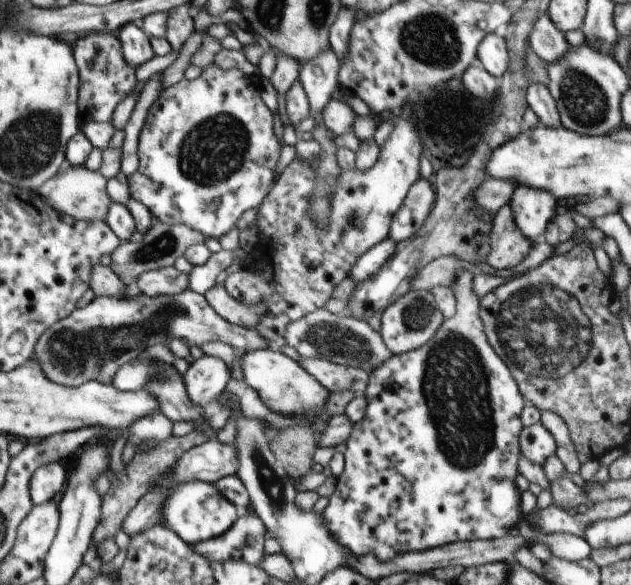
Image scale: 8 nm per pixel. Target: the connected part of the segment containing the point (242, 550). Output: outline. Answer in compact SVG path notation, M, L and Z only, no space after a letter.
M245 511L223 535L191 546L211 561L243 560L252 566L260 564L267 528L255 512Z

